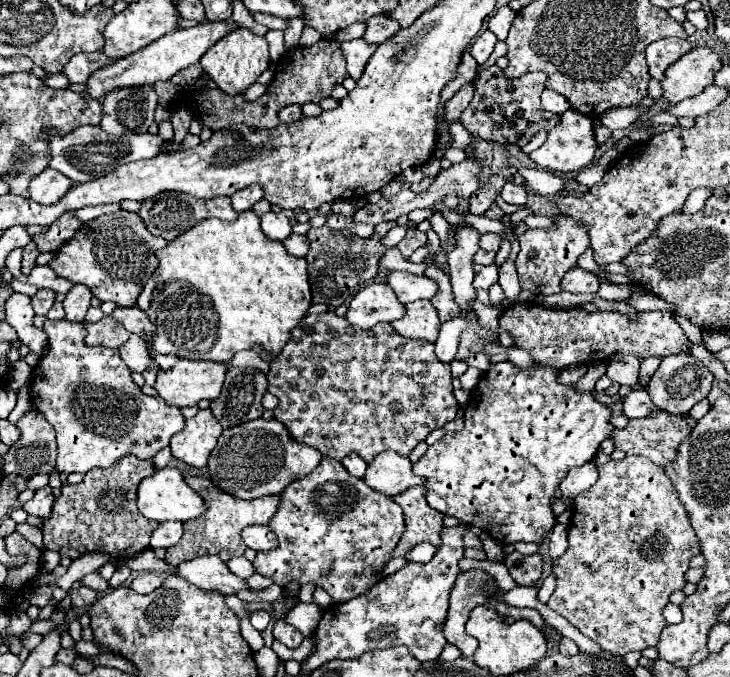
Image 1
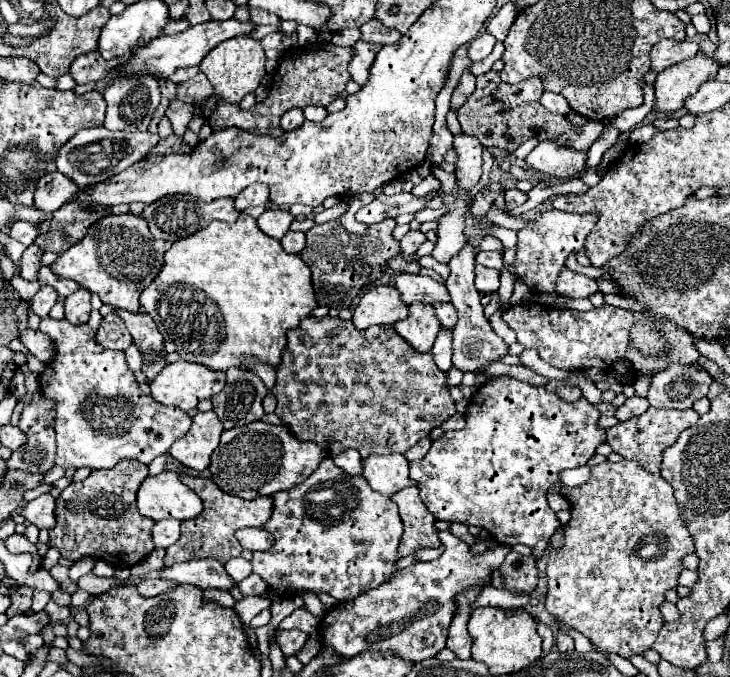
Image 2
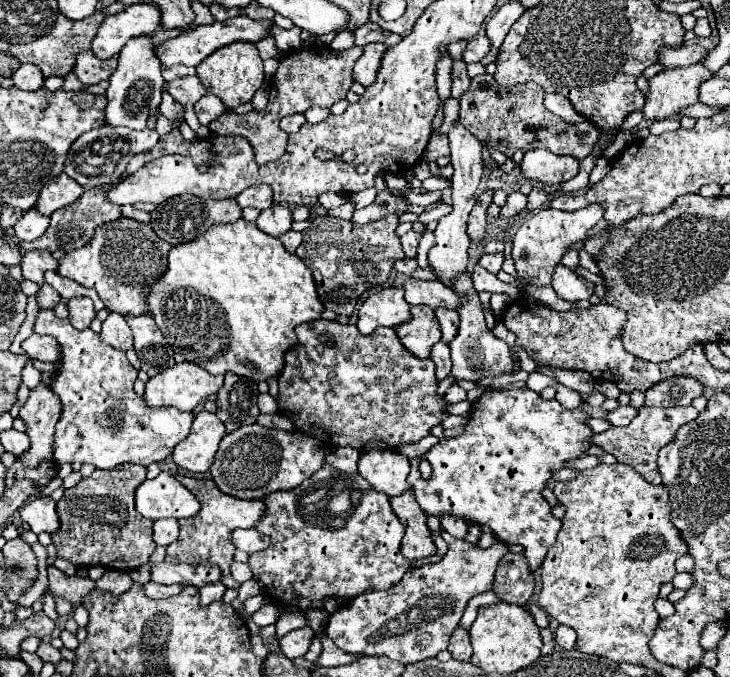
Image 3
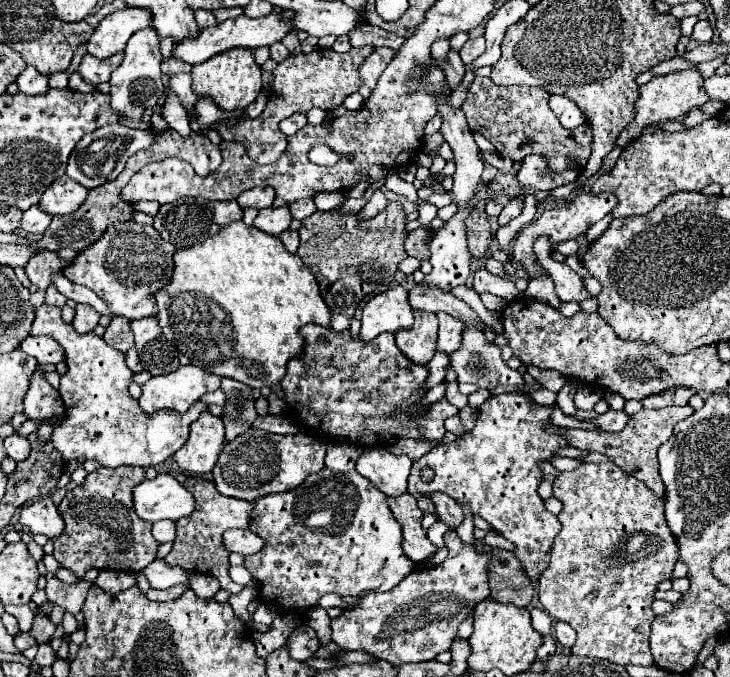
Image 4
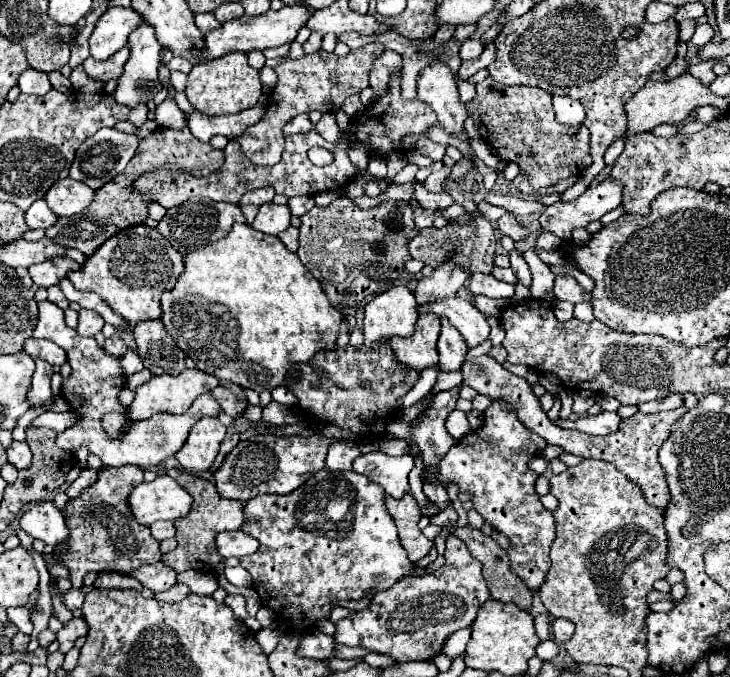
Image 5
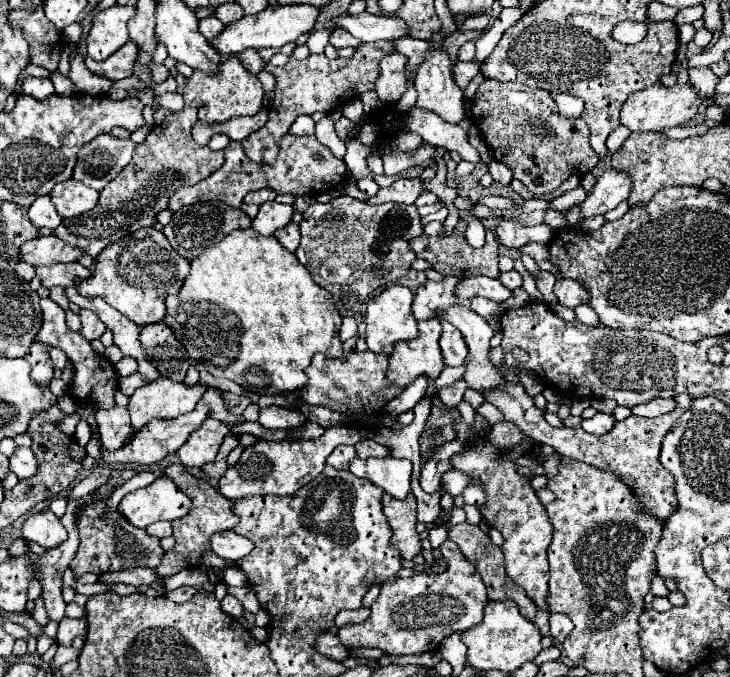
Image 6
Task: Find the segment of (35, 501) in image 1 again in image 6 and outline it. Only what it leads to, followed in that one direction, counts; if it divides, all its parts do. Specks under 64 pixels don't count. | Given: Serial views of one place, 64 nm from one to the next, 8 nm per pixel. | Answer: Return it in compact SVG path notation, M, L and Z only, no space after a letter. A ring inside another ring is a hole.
M38 512L32 514L24 522L24 538L38 542L42 548L50 550L60 546L66 540L64 526L60 524L60 518L56 518L52 512Z

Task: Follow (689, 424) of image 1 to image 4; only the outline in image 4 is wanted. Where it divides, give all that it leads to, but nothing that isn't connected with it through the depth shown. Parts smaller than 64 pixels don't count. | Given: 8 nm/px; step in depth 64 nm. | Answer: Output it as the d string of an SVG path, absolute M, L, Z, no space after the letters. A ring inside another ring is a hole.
M672 406L672 408L660 408L660 410L640 410L634 416L630 416L628 424L620 432L592 432L582 428L560 428L560 426L546 426L546 432L560 434L564 440L576 448L576 450L588 450L588 452L600 452L608 456L616 466L620 466L630 476L642 480L656 496L664 496L664 482L658 474L658 458L656 450L672 436L672 428L676 422L688 418L694 410L690 406Z

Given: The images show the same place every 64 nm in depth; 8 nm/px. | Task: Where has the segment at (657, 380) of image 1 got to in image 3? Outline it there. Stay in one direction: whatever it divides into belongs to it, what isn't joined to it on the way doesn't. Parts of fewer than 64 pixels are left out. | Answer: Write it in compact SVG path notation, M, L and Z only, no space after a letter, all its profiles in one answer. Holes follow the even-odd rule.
M676 376L676 380L664 380L646 392L646 406L668 408L668 406L688 406L694 398L702 396L704 386L696 380Z

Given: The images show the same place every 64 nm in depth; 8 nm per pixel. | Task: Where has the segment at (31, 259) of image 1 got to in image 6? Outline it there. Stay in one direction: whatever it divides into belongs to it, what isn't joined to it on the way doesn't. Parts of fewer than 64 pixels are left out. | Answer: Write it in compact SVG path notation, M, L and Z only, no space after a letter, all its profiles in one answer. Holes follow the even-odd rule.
M56 264L56 266L40 266L36 268L36 276L42 280L42 286L54 288L54 286L76 286L78 280L86 280L90 276L90 270L82 264Z

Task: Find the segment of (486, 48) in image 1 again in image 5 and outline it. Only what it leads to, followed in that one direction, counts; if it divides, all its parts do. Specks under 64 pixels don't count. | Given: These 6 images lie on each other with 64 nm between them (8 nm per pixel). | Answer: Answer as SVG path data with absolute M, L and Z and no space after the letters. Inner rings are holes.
M468 38L462 42L462 46L460 46L460 58L462 60L472 60L480 54L482 54L482 44L478 38Z

